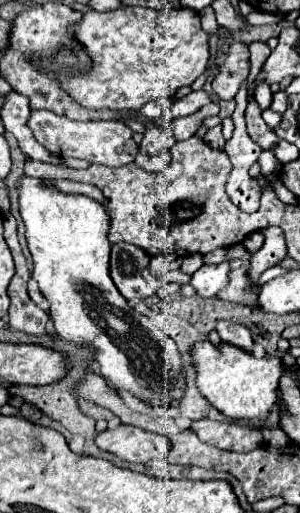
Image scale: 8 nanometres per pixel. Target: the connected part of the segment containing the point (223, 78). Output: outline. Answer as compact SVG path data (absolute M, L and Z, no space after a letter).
M235 41L227 53L221 73L213 81L217 97L223 101L233 101L247 75L249 75L249 49L247 45Z

